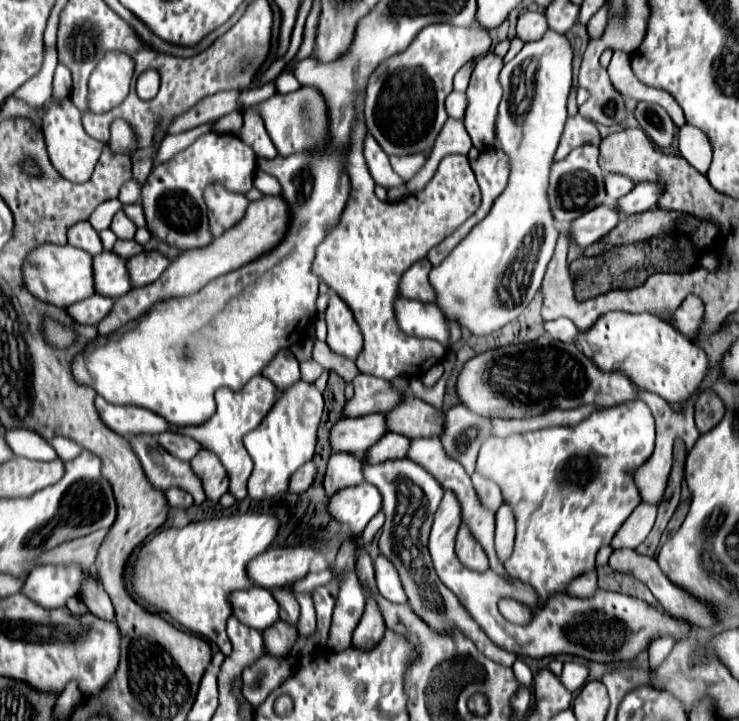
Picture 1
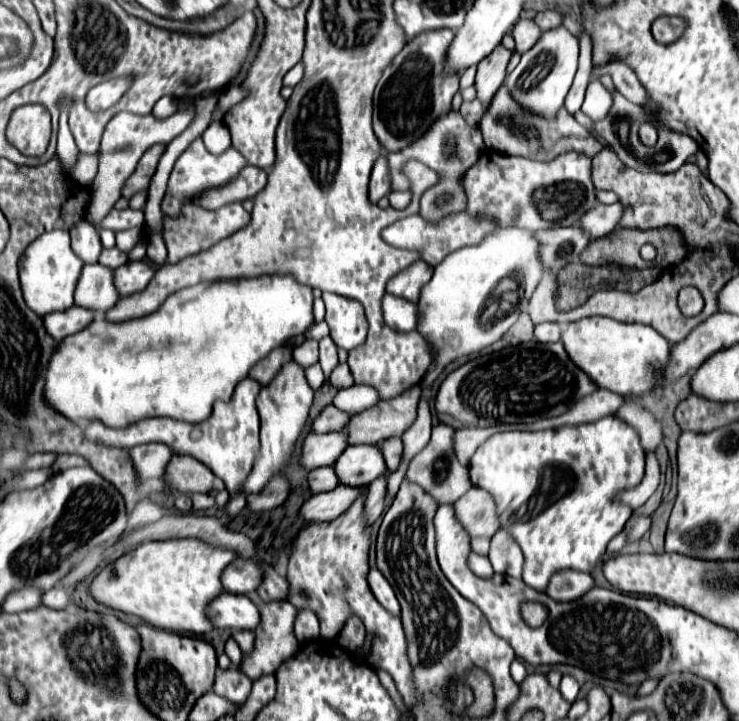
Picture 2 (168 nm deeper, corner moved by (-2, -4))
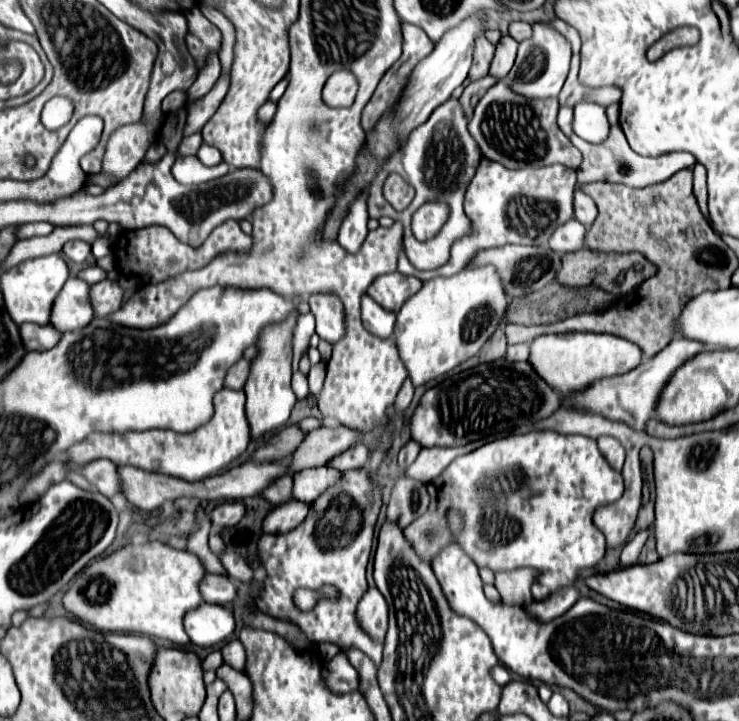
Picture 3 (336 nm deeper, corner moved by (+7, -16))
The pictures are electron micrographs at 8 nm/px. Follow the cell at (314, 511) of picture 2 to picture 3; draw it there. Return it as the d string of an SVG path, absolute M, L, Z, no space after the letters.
M288 500L286 504L274 506L262 522L262 530L266 534L282 534L282 532L290 532L292 528L296 528L308 514L310 504L306 502L298 502L298 500Z

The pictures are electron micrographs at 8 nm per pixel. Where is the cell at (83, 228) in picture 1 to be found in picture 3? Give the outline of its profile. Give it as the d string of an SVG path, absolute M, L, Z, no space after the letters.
M82 240L66 242L64 248L62 248L62 252L66 254L68 260L82 264L82 262L86 262L88 256L90 256L90 244L86 244L86 242L82 242Z

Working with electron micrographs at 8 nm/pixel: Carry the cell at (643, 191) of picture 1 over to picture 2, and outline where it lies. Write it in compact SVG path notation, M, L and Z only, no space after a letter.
M597 204L581 218L581 228L591 232L593 238L601 238L617 230L619 218L623 218L623 204Z

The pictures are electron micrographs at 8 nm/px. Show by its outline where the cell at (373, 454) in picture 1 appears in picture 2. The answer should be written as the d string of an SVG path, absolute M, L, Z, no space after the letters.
M353 444L335 462L339 480L347 486L369 486L375 478L387 476L385 456L379 444Z

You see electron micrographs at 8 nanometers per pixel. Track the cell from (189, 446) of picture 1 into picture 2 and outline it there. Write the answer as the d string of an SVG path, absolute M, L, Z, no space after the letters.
M143 444L131 448L129 452L139 480L161 478L167 470L167 464L171 462L171 456L175 456L175 452L165 444Z

